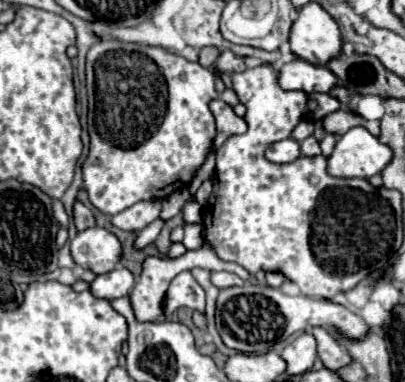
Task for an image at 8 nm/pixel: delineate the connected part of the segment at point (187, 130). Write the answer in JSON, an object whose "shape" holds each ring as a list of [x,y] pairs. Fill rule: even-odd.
{"shape":[[[100,40],[96,44],[92,44],[92,48],[86,54],[86,84],[90,84],[88,92],[88,134],[90,134],[90,150],[86,160],[82,162],[82,176],[84,176],[84,186],[88,192],[90,202],[104,214],[118,214],[126,208],[130,208],[136,202],[142,200],[164,200],[166,196],[170,196],[176,190],[182,190],[184,186],[188,186],[196,174],[196,170],[204,164],[210,148],[212,148],[212,140],[216,136],[216,124],[214,124],[214,116],[208,108],[208,104],[218,98],[218,92],[214,90],[214,74],[200,66],[198,62],[190,62],[178,54],[170,54],[164,48],[152,48],[152,46],[140,46],[140,44],[128,44],[128,42],[118,42],[118,40]]]}

